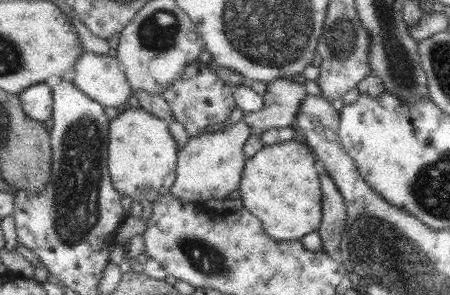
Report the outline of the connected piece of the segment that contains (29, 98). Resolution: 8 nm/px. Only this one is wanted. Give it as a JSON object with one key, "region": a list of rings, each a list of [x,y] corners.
{"region":[[[40,83],[26,89],[21,94],[24,109],[34,120],[46,122],[55,113],[55,98],[53,88],[47,83]]]}

